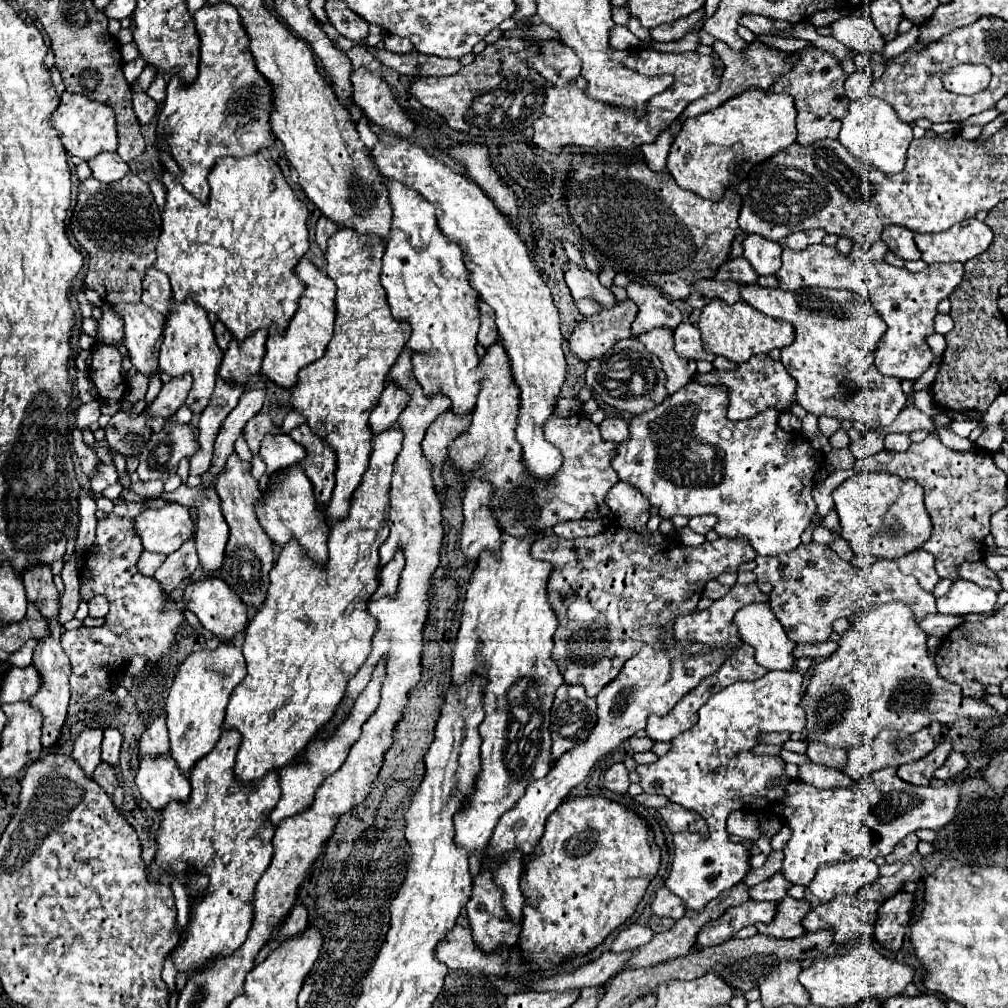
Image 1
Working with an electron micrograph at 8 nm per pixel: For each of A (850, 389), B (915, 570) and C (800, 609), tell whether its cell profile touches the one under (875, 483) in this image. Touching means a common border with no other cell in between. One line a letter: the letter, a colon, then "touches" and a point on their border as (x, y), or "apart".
A: apart
B: touches (909, 551)
C: touches (888, 558)

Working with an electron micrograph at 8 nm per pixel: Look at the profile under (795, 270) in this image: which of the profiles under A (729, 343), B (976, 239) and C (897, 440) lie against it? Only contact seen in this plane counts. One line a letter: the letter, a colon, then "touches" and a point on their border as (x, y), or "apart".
A: apart
B: touches (945, 263)
C: apart

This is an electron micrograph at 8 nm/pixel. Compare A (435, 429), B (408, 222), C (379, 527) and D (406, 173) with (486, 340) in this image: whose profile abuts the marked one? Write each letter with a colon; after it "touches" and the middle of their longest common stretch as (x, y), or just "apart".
A: apart
B: touches (479, 321)
C: apart
D: touches (495, 317)

